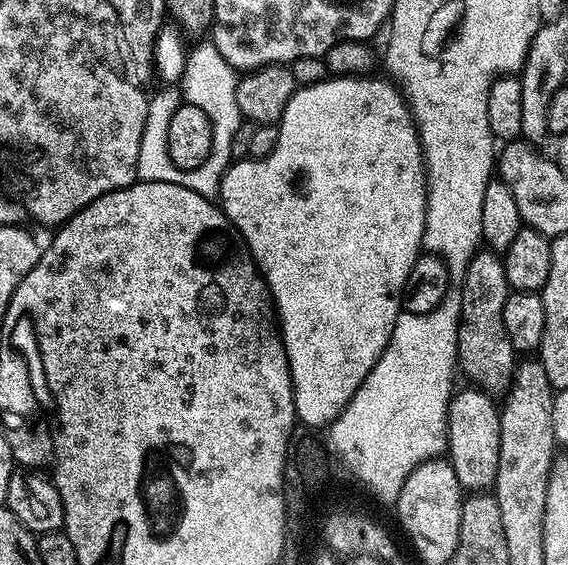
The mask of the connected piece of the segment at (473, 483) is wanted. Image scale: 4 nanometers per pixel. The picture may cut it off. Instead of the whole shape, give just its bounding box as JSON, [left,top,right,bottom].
[447,389,501,492]

